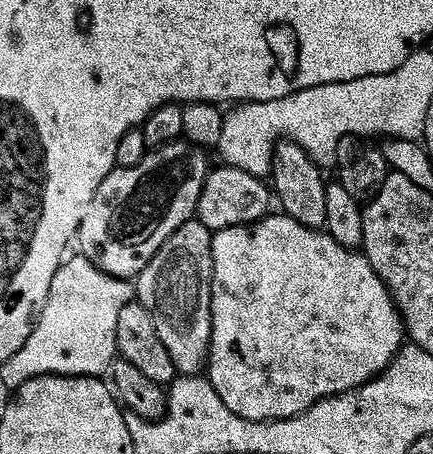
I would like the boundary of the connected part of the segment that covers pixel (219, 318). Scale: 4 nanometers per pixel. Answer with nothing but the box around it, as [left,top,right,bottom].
[207,211,406,423]

